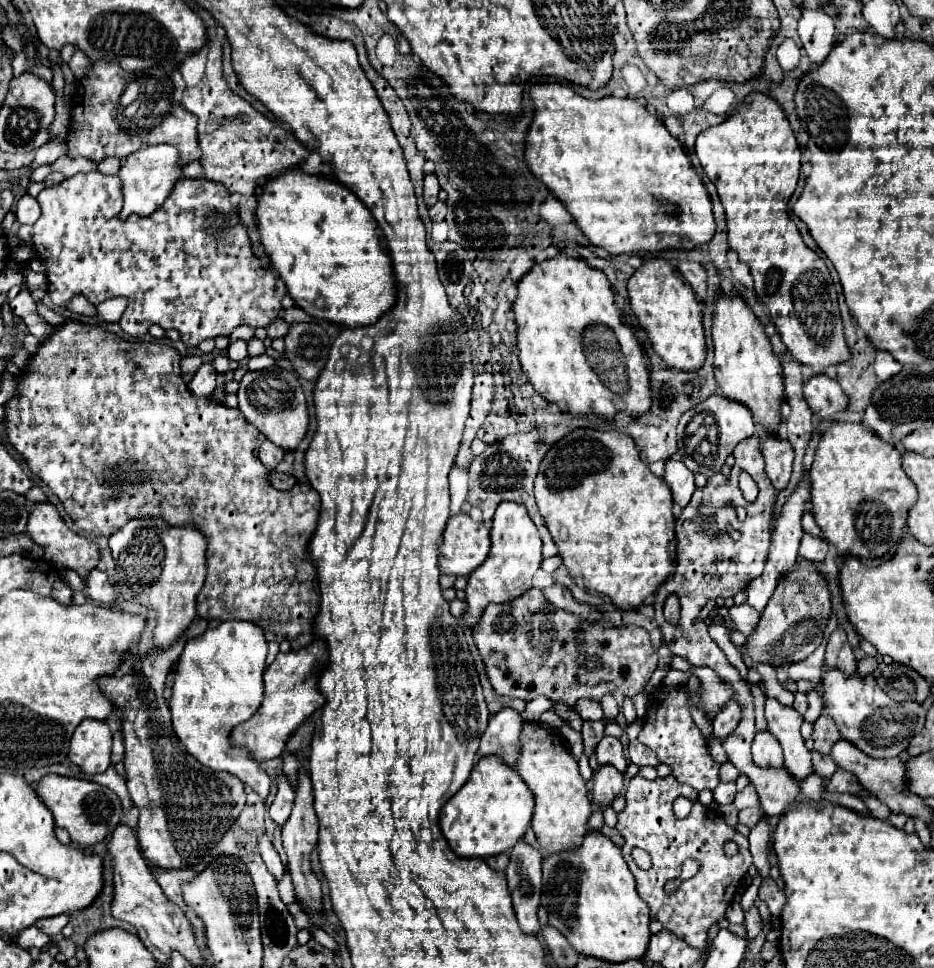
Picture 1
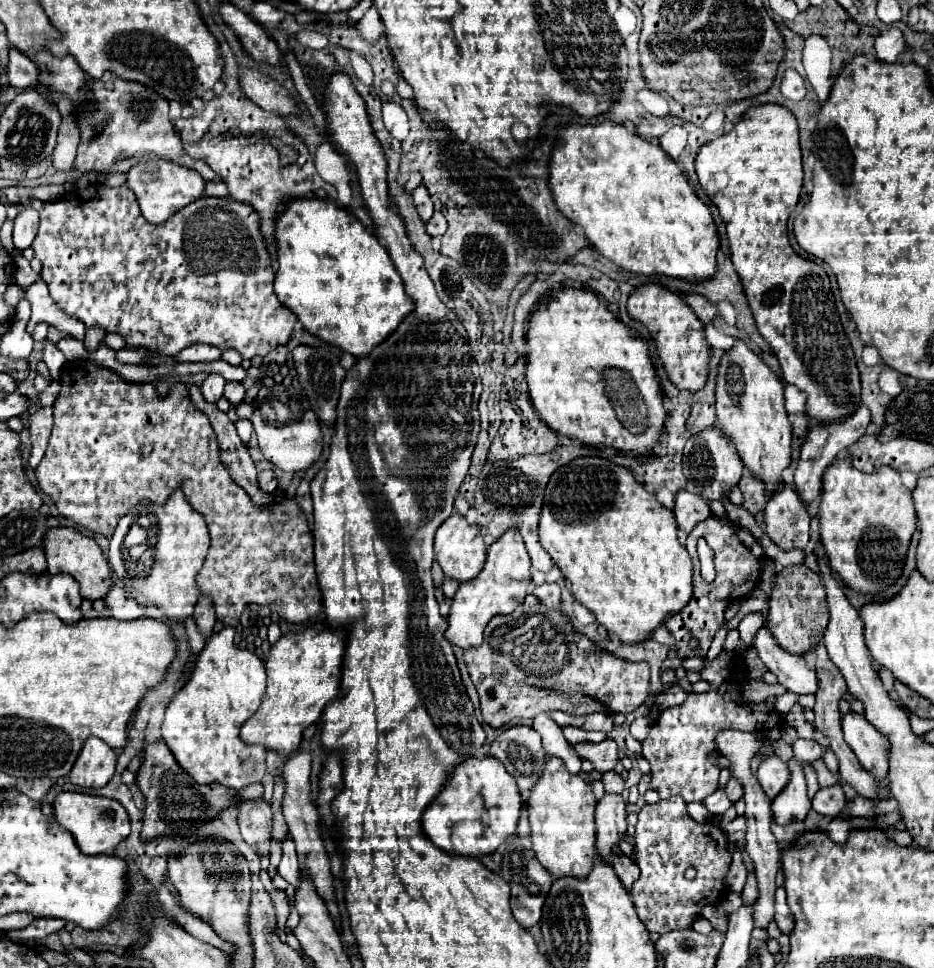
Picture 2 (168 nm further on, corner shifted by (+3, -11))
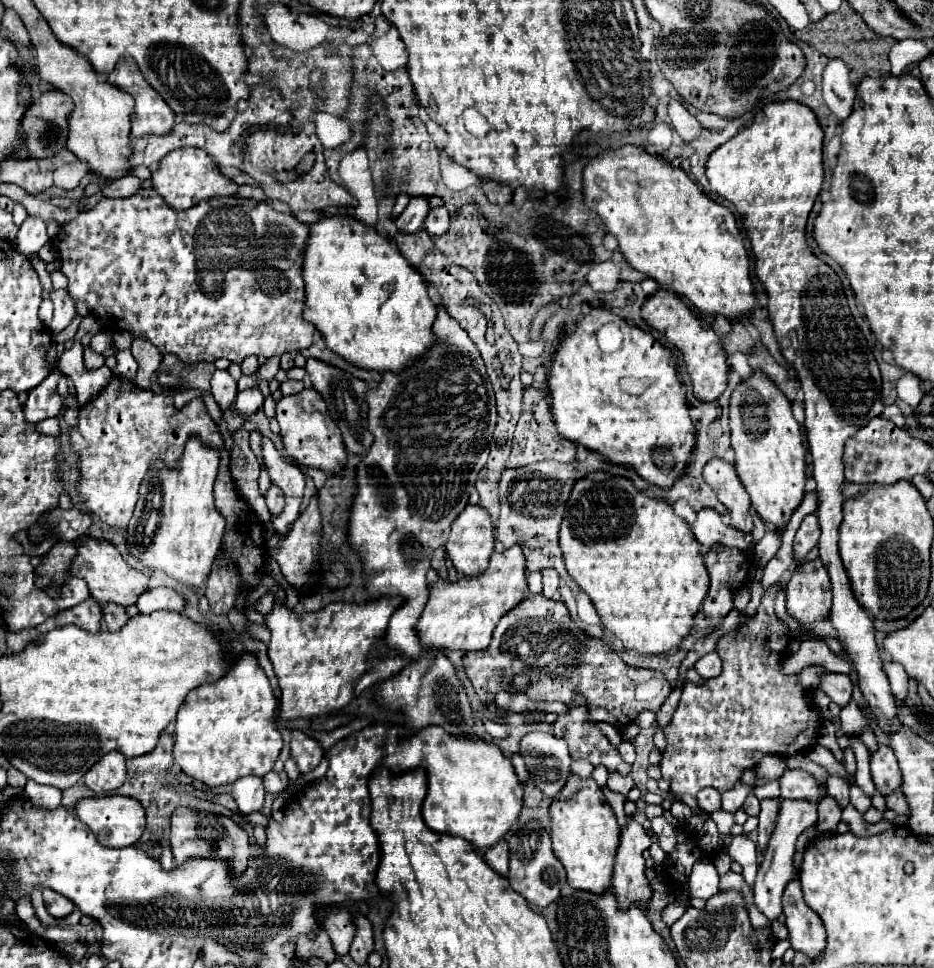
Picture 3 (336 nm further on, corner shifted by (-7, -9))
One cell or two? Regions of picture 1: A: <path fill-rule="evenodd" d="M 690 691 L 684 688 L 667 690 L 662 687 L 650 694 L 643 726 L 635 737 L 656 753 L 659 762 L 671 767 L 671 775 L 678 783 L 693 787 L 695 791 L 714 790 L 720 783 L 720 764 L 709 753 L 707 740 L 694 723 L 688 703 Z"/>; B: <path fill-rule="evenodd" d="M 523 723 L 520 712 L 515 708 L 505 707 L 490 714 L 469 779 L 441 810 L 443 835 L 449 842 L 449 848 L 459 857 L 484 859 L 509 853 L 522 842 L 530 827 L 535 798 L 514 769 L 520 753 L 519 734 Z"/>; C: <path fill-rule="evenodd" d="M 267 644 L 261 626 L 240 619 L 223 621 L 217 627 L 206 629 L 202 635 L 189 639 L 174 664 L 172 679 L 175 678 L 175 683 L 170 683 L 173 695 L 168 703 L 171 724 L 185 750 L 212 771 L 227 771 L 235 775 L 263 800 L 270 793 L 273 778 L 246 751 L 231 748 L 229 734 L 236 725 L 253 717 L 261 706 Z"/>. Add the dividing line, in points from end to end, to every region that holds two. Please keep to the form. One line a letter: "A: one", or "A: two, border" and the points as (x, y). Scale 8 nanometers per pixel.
A: one
B: two, border (477, 759), (483, 756), (495, 755), (513, 767)
C: one

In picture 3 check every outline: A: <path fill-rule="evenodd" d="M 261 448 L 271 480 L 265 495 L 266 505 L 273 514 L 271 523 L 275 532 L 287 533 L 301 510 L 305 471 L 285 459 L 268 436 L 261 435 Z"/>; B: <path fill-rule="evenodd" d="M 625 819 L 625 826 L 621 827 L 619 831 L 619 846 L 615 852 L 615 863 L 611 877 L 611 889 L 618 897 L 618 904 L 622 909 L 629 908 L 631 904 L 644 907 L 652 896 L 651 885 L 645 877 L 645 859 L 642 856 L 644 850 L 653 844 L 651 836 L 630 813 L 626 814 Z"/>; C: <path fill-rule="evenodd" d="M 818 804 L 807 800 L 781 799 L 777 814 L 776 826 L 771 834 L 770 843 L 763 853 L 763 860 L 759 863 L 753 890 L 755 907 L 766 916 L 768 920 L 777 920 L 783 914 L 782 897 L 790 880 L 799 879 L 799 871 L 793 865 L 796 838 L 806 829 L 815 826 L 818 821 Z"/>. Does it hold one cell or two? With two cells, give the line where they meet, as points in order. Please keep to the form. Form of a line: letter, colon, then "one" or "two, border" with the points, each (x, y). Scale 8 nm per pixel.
A: two, border (271, 483), (273, 482), (281, 490), (284, 501), (283, 508), (273, 515)
B: one
C: one

